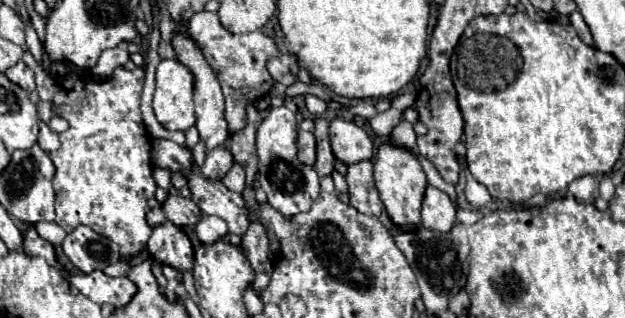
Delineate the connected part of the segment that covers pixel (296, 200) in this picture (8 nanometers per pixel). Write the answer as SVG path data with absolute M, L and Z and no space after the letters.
M282 105L270 109L266 119L258 127L258 135L256 135L256 149L260 157L258 183L266 191L270 205L286 217L308 211L320 193L320 179L316 171L300 163L296 157L296 129L298 129L296 115Z

